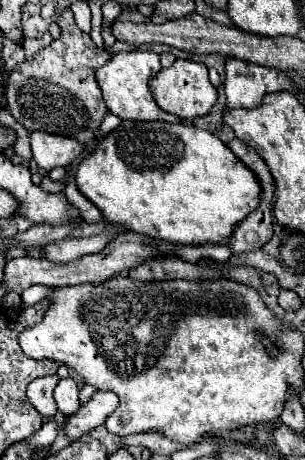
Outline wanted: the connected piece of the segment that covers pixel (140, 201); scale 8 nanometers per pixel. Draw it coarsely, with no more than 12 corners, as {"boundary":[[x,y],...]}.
{"boundary":[[121,122],[75,176],[105,220],[215,244],[255,174],[187,122]]}

